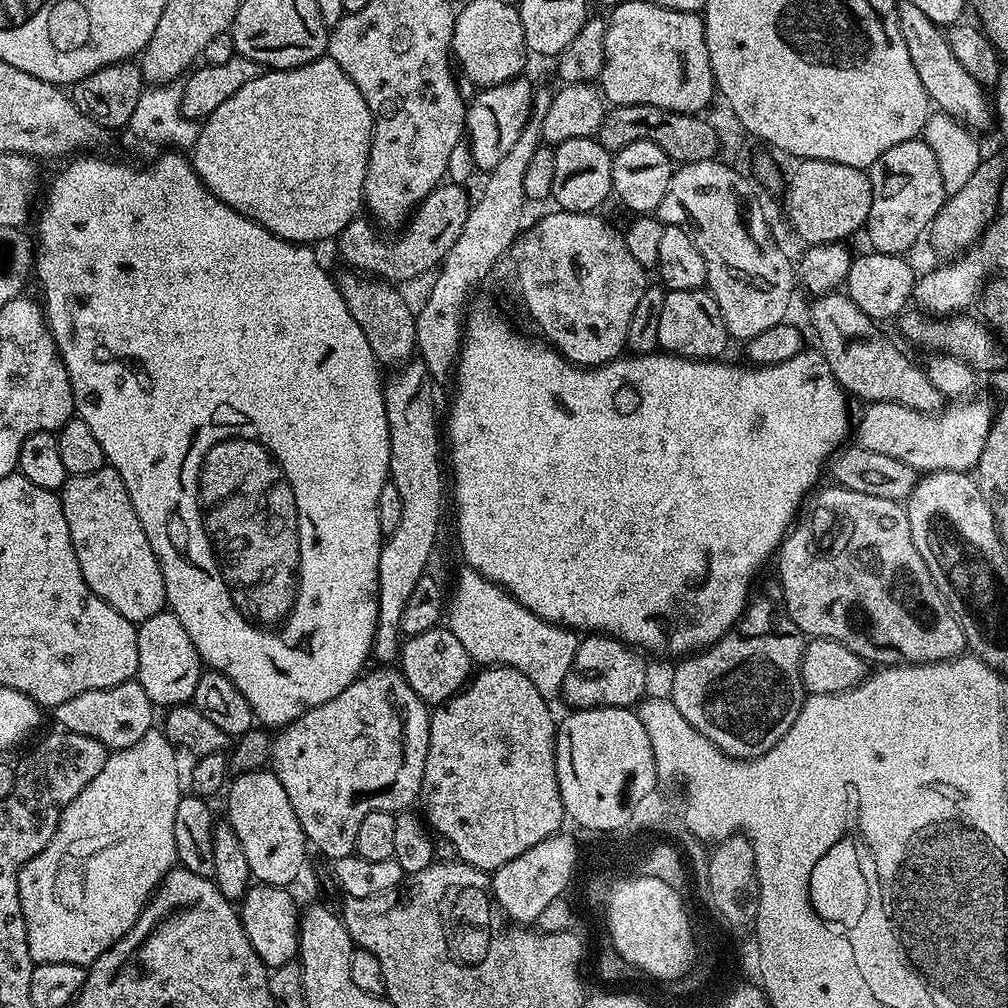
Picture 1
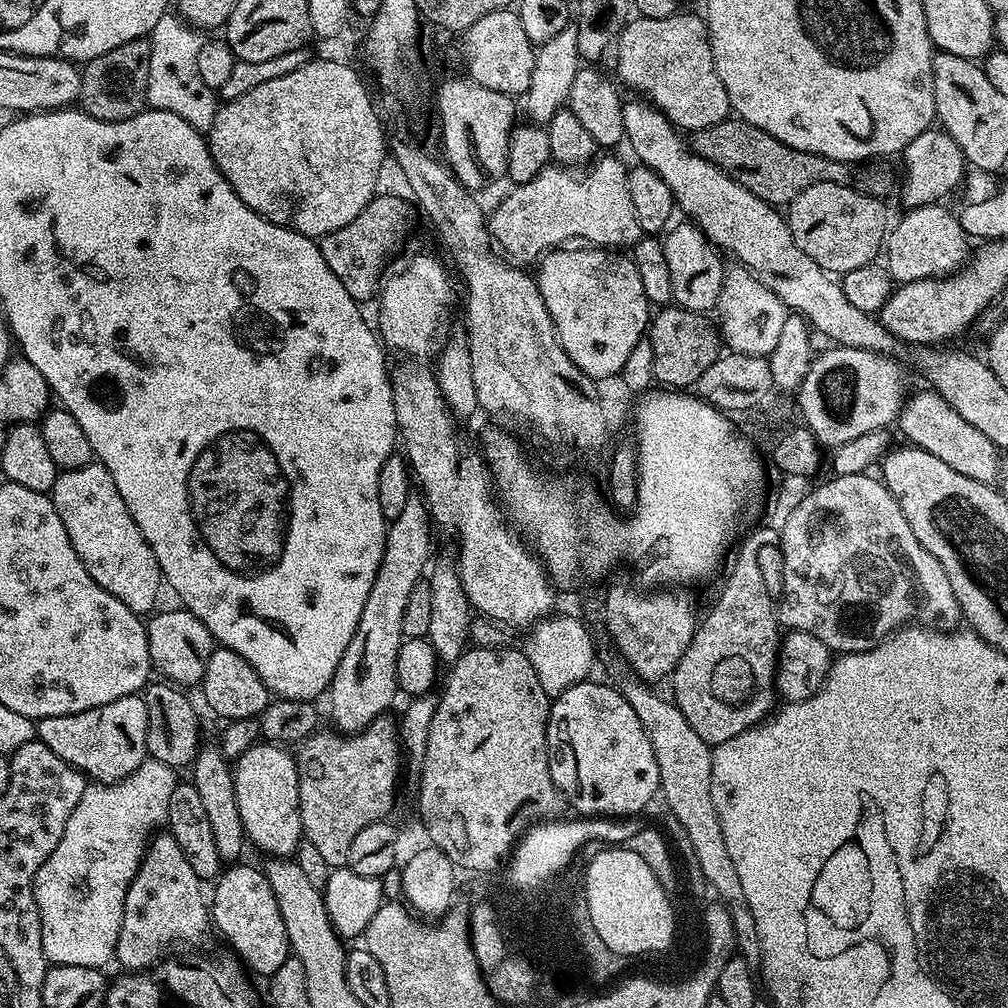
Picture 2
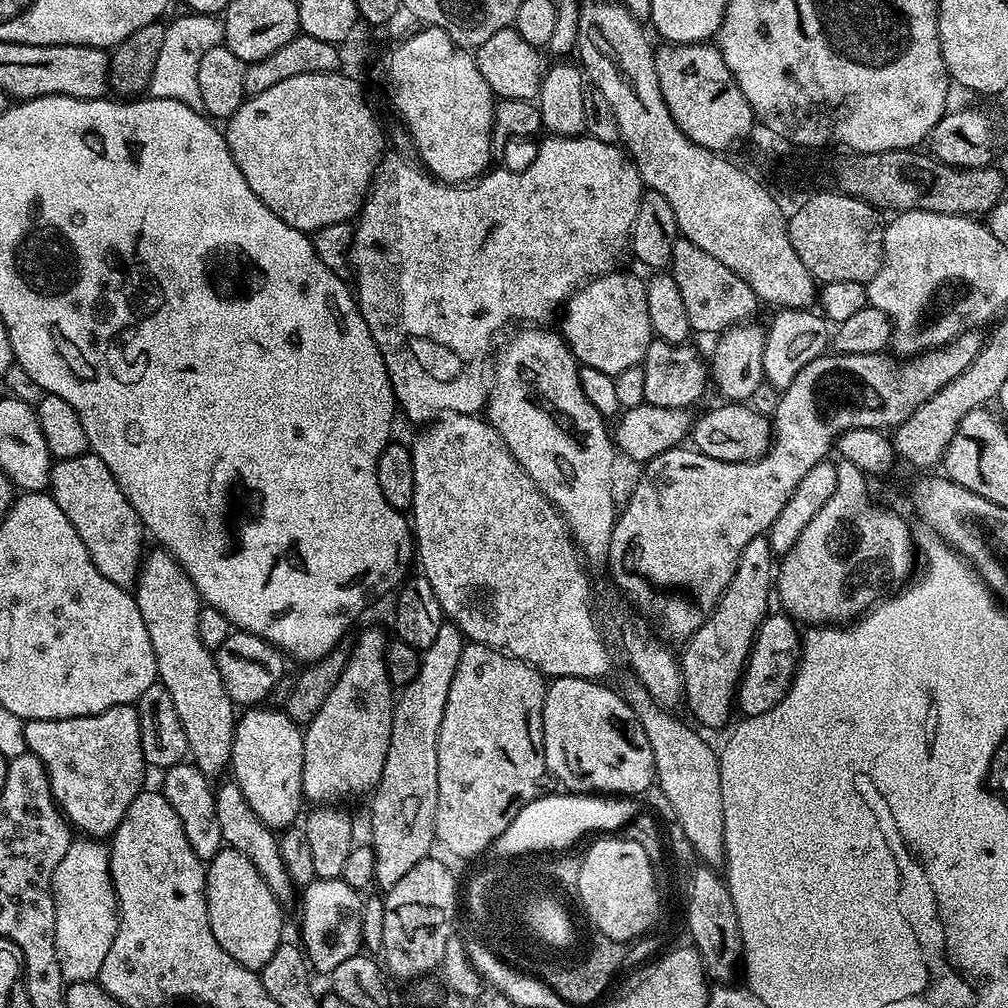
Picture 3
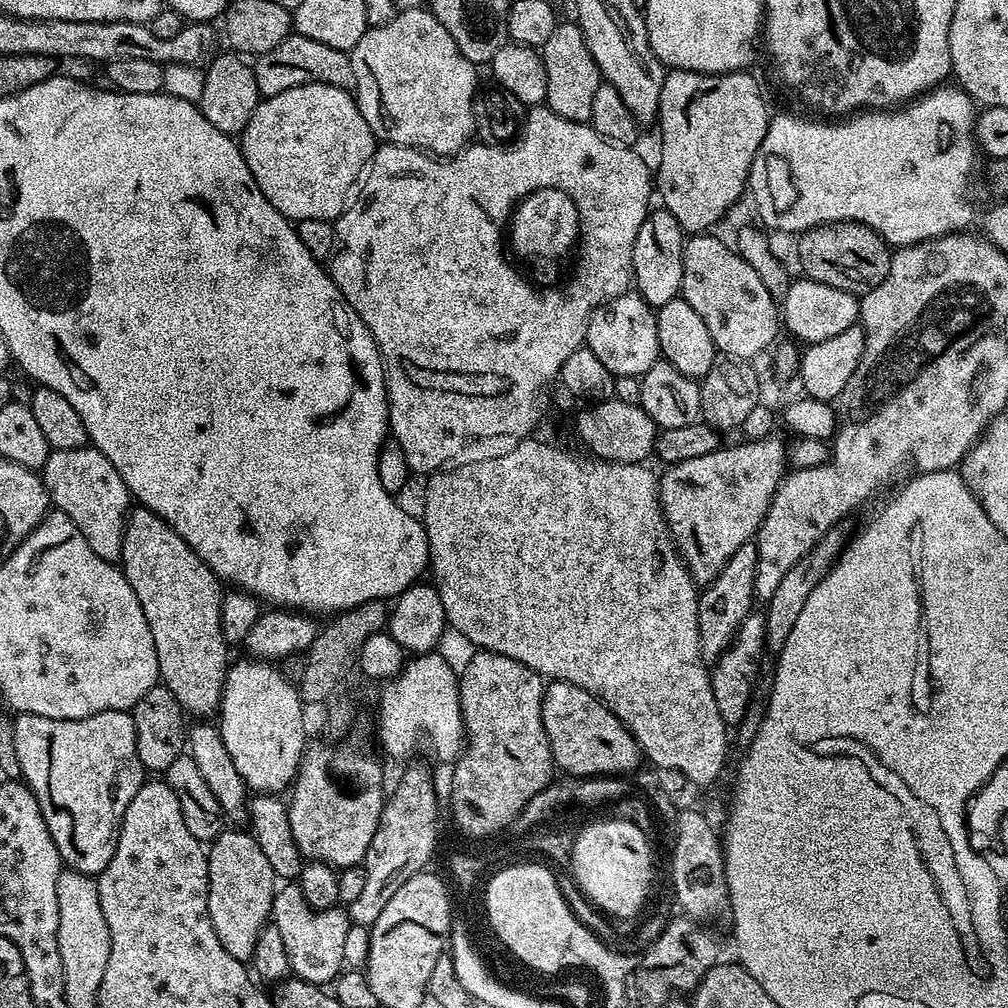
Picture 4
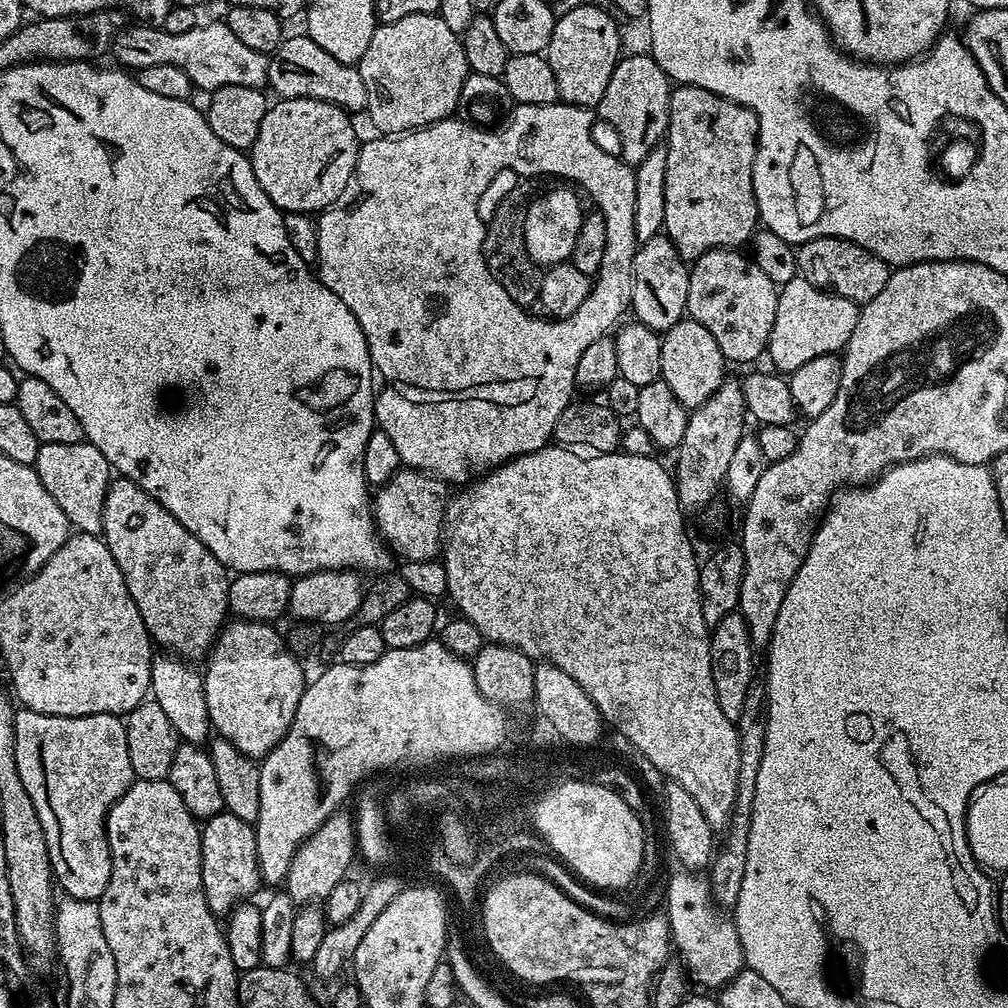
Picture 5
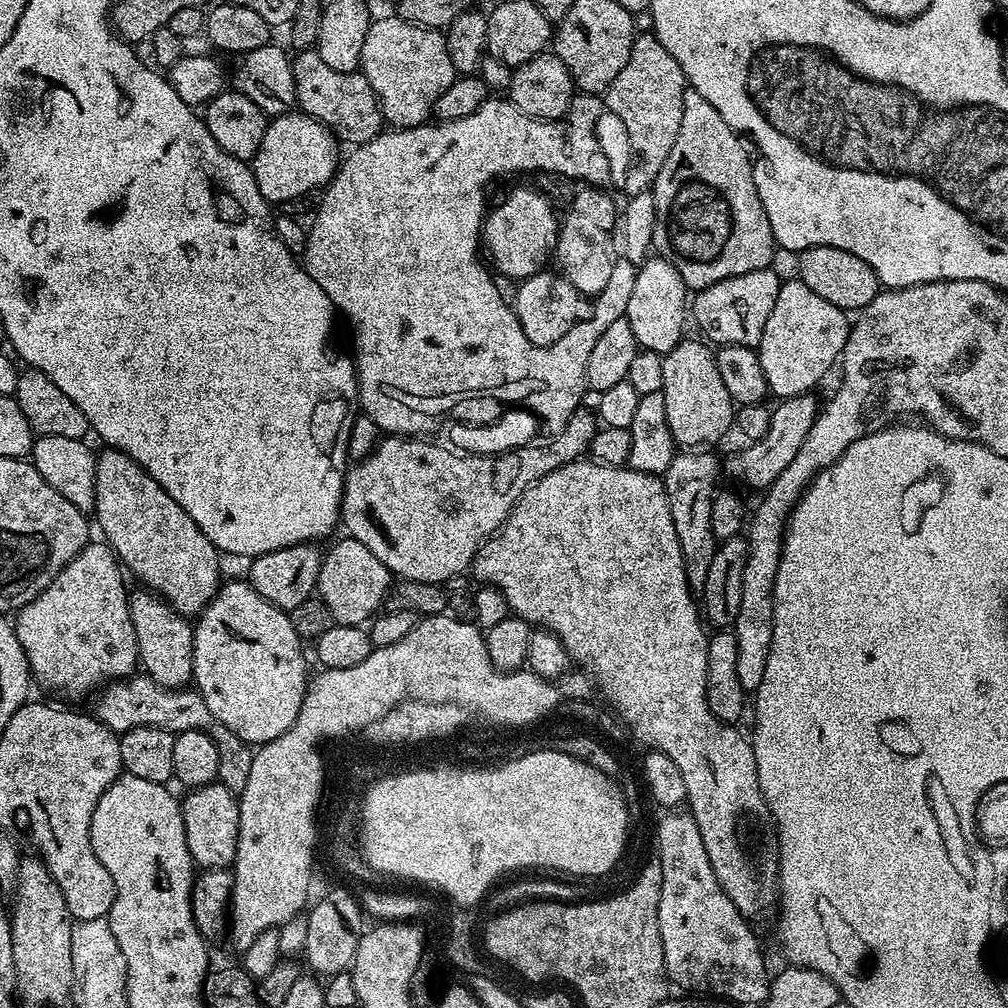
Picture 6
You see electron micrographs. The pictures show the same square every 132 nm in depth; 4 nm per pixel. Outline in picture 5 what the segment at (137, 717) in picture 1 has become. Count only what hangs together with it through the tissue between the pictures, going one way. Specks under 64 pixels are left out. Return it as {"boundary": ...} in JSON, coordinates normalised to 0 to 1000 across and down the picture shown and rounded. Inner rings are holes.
{"boundary":[[[21,701],[14,716],[14,752],[18,756],[18,772],[38,804],[42,823],[48,832],[54,873],[73,893],[98,894],[109,875],[111,848],[107,842],[107,805],[133,777],[129,760],[129,744],[125,744],[123,714],[109,708],[88,710],[51,710]]]}

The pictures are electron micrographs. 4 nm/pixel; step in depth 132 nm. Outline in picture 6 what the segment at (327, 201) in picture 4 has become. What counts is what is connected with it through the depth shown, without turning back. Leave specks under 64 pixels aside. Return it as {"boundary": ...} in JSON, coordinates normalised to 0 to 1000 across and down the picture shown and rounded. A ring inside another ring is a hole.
{"boundary":[[[291,109],[269,116],[254,154],[248,160],[256,188],[260,188],[267,203],[282,202],[313,187],[317,188],[324,185],[339,158],[339,151],[333,148],[333,143],[334,136],[330,135],[327,127],[300,110]]]}

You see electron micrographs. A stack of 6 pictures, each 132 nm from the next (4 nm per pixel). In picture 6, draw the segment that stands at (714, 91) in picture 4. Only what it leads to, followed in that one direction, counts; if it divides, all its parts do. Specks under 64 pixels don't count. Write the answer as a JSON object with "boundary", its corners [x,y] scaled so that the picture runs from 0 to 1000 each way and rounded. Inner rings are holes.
{"boundary":[[[683,89],[677,101],[677,125],[673,125],[673,137],[665,157],[647,180],[645,189],[649,196],[651,219],[648,226],[647,246],[677,272],[677,280],[684,288],[693,288],[716,280],[716,276],[728,276],[732,272],[744,272],[744,268],[763,265],[771,248],[770,237],[764,228],[764,216],[756,208],[756,196],[752,196],[752,185],[748,185],[748,159],[742,156],[732,132],[696,97],[696,93]]]}

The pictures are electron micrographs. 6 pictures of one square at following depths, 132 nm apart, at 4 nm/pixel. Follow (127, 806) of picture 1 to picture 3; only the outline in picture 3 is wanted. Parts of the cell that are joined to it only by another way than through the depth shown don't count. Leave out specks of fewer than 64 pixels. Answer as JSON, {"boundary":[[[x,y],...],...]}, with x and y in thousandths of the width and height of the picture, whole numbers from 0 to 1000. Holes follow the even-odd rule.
{"boundary":[[[72,832],[62,855],[58,855],[58,863],[54,863],[52,868],[56,953],[60,955],[60,965],[67,976],[95,972],[109,938],[113,938],[113,927],[119,910],[115,903],[115,884],[107,862],[108,844],[108,838],[98,832]]]}

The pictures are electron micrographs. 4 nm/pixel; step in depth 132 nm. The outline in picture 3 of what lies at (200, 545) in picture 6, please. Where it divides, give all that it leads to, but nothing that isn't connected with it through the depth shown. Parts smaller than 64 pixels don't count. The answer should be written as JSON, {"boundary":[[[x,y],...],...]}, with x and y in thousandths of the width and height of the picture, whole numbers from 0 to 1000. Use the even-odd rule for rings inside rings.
{"boundary":[[[162,546],[154,547],[148,547],[144,551],[139,561],[139,569],[135,572],[133,590],[137,609],[141,609],[141,617],[145,617],[145,625],[149,629],[149,641],[153,641],[155,670],[158,678],[163,680],[169,692],[173,692],[173,704],[177,704],[177,712],[181,712],[181,724],[185,724],[187,750],[189,757],[194,758],[202,770],[218,772],[223,769],[224,763],[230,757],[236,706],[230,693],[224,688],[224,681],[220,681],[220,671],[216,669],[211,644],[204,642],[196,629],[196,613],[200,596],[192,577],[188,577],[185,565],[181,565],[181,562],[170,550]]]}

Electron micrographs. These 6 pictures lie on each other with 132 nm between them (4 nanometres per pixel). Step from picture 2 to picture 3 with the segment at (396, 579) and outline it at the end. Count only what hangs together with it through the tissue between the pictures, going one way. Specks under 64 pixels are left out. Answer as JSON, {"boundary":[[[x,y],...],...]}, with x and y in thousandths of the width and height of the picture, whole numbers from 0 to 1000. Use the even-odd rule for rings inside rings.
{"boundary":[[[365,623],[350,639],[347,639],[345,656],[339,665],[339,673],[331,680],[331,685],[323,691],[319,704],[301,723],[302,759],[300,760],[300,784],[303,795],[313,800],[333,796],[336,790],[361,790],[373,781],[379,772],[379,760],[383,760],[383,744],[387,740],[389,723],[389,704],[391,701],[391,684],[383,669],[381,647],[385,635],[373,623]]]}

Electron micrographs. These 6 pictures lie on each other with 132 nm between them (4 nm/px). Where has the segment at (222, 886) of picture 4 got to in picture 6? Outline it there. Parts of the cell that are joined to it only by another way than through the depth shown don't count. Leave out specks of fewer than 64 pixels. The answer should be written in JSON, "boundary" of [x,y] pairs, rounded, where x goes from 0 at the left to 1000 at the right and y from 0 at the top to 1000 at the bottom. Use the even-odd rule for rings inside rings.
{"boundary":[[[211,776],[191,782],[186,789],[181,794],[181,812],[185,819],[185,839],[190,848],[191,858],[202,863],[229,862],[234,855],[238,818],[238,796],[235,787],[230,786],[223,778]]]}

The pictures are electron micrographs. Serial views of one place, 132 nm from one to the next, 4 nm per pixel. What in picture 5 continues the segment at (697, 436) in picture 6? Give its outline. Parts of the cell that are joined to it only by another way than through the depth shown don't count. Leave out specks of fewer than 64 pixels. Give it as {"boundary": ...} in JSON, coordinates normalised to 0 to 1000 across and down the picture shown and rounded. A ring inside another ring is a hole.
{"boundary":[[[686,315],[674,317],[669,323],[665,323],[662,329],[655,333],[655,371],[654,376],[669,387],[669,395],[677,399],[681,406],[695,405],[716,383],[720,376],[720,358],[716,347],[712,347],[712,339],[708,339],[708,331],[696,323],[696,319]]]}

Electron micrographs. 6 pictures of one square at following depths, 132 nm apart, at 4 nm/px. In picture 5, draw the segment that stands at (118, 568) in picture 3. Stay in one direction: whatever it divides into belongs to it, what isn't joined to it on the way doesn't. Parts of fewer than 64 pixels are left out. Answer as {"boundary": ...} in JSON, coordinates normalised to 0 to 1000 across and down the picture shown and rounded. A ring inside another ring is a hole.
{"boundary":[[[86,438],[41,440],[34,463],[42,482],[50,486],[50,494],[54,494],[54,498],[62,502],[68,521],[75,528],[99,532],[103,527],[103,499],[107,481],[113,472],[101,446]]]}

